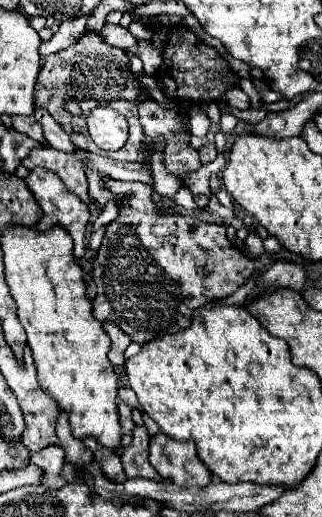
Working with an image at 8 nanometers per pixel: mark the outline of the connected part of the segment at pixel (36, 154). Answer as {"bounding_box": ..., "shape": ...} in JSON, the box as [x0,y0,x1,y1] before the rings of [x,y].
{"bounding_box":[22,148,90,204],"shape":[[[34,148],[24,160],[22,164],[32,170],[32,168],[46,168],[52,170],[54,174],[60,176],[60,180],[68,186],[68,190],[72,194],[76,194],[82,202],[90,204],[88,198],[88,184],[86,184],[86,168],[72,156],[66,152],[58,152],[54,148]]]}

